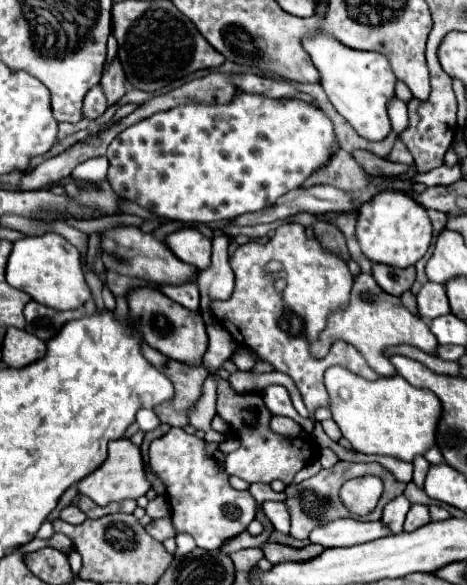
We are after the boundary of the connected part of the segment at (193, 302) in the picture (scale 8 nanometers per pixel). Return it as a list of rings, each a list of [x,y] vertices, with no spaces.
[[[194,281],[188,283],[188,287],[160,287],[160,291],[164,295],[168,295],[170,299],[174,299],[176,303],[180,303],[182,307],[186,307],[190,311],[198,311],[200,295],[198,295],[198,287]]]

